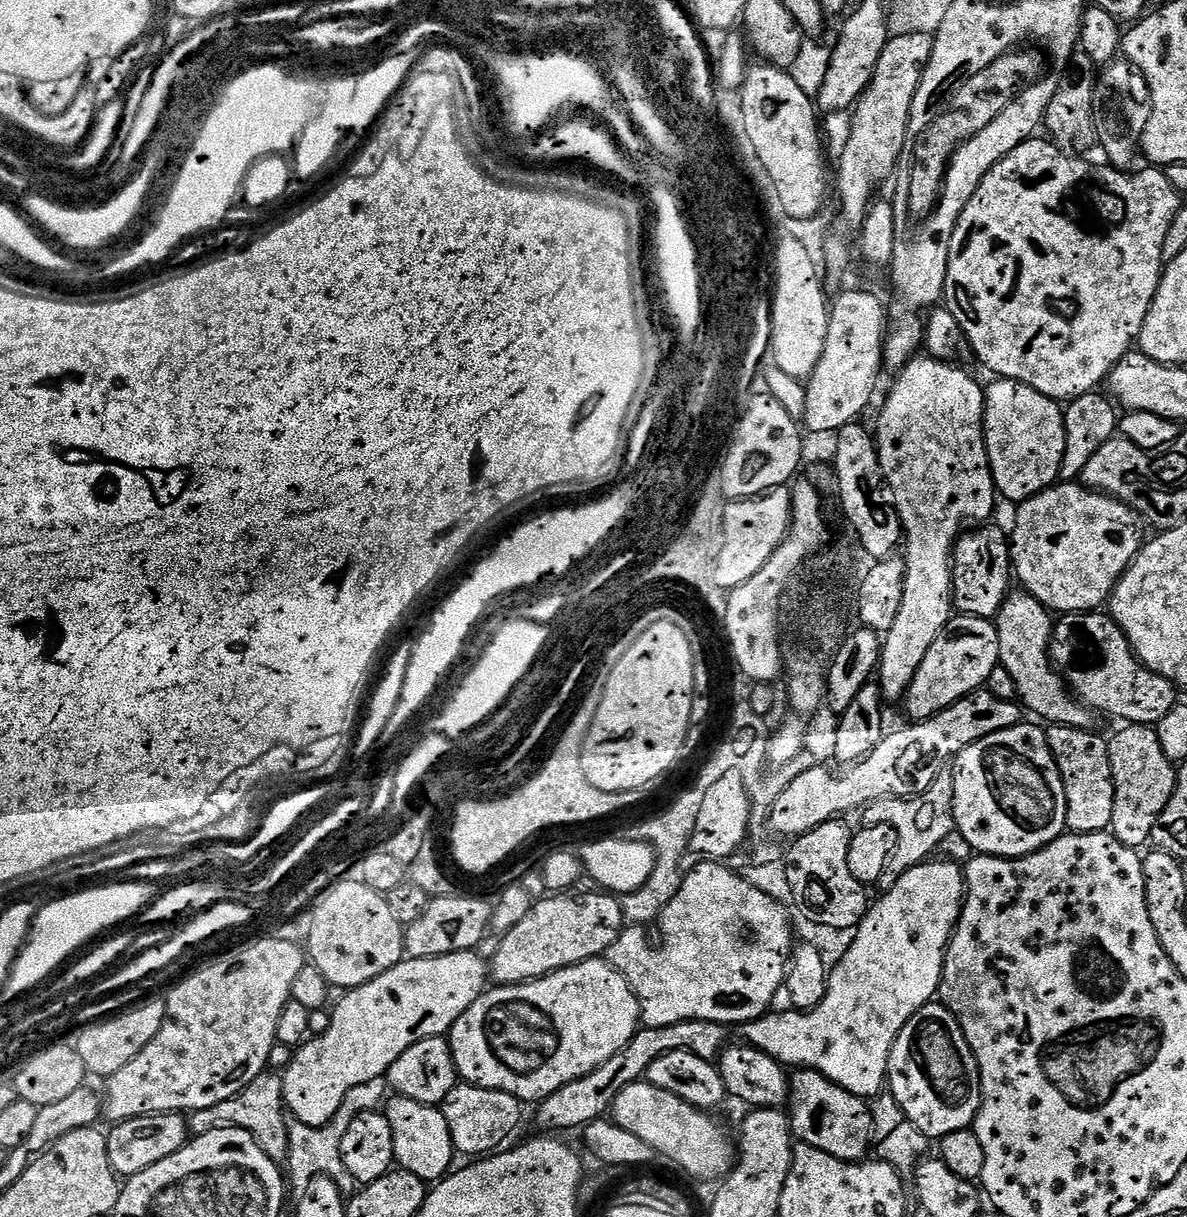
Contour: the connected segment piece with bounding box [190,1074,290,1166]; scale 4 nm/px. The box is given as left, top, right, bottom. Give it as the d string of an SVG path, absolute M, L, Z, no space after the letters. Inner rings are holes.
M265 1074L258 1077L246 1090L242 1090L234 1098L226 1102L218 1102L206 1110L191 1113L190 1132L193 1137L210 1134L210 1130L219 1128L241 1128L246 1130L266 1150L270 1159L281 1166L288 1163L290 1138L288 1137L288 1118L284 1102L284 1081L279 1075Z

